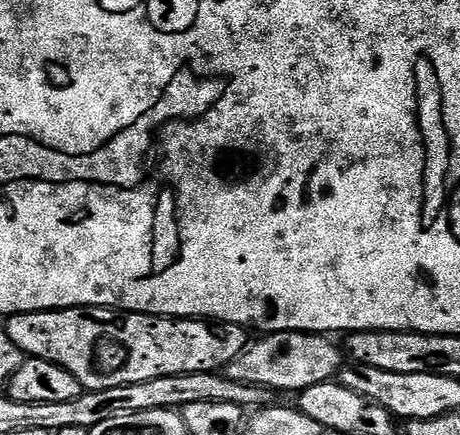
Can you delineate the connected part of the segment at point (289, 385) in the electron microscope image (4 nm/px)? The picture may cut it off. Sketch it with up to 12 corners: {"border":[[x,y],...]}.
{"border":[[270,332],[224,365],[227,380],[299,394],[343,352],[321,334]]}

